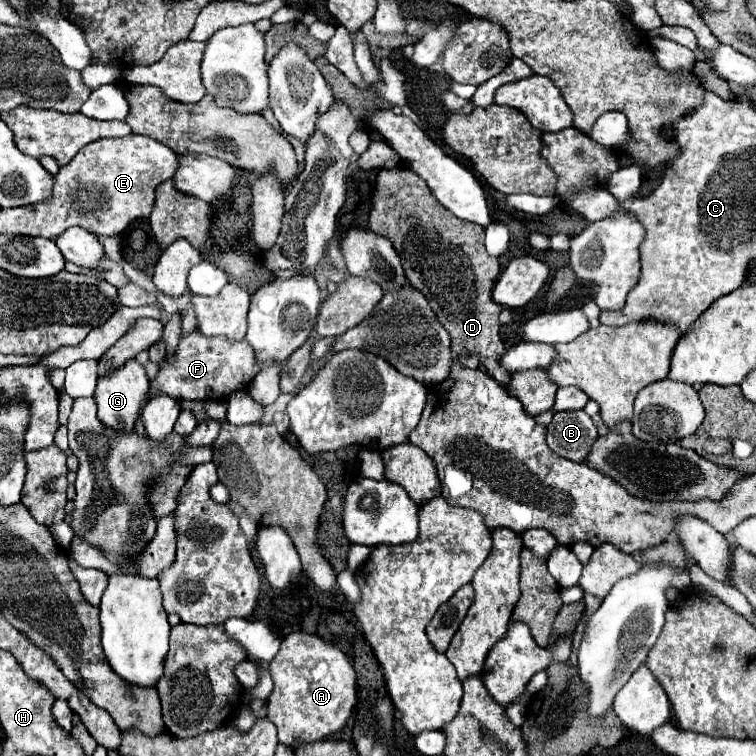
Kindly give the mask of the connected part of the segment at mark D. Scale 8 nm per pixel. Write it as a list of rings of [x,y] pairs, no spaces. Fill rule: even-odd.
[[[407,167],[379,171],[369,229],[393,243],[401,257],[407,281],[427,297],[439,323],[447,329],[453,353],[477,355],[487,373],[499,385],[507,387],[511,371],[503,369],[499,363],[501,355],[507,351],[499,335],[499,313],[503,307],[491,297],[501,265],[497,257],[491,257],[485,251],[485,229],[443,209],[431,189],[427,189],[427,183]],[[409,215],[419,217],[417,227],[407,225]]]

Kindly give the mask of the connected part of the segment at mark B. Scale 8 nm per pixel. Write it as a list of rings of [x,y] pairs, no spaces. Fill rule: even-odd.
[[[557,411],[547,425],[547,445],[553,453],[585,463],[585,457],[597,437],[591,417],[581,411]]]

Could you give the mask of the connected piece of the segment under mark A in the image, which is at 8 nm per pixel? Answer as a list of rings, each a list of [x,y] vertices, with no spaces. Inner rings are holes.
[[[291,633],[269,663],[275,689],[267,701],[267,719],[279,729],[279,743],[299,747],[337,733],[347,723],[357,701],[355,669],[347,655],[317,635]]]

